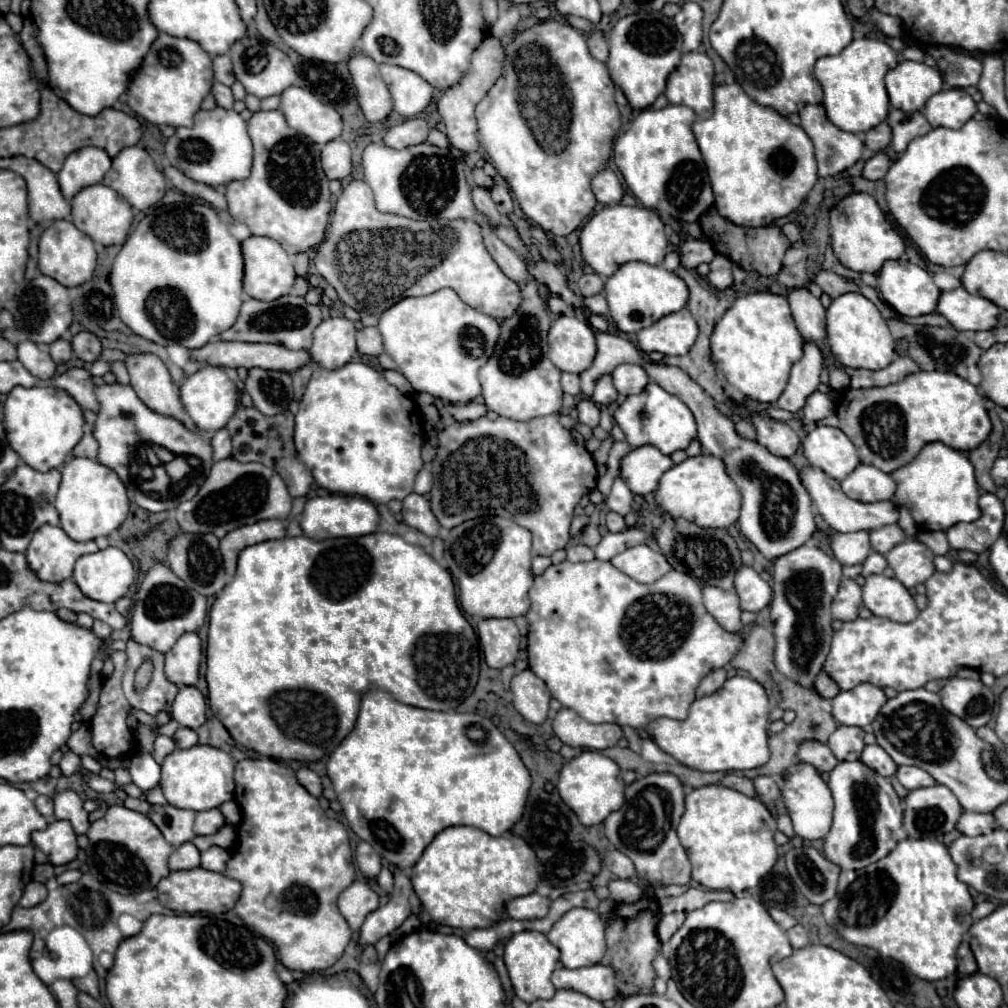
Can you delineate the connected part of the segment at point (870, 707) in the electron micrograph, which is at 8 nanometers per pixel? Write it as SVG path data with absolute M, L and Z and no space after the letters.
M860 684L852 690L840 692L832 700L832 716L844 726L868 726L874 722L880 706L884 706L886 696L874 684Z

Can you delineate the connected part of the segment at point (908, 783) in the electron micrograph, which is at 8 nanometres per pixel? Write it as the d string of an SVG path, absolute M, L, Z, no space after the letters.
M898 766L896 776L906 790L916 790L922 786L934 786L936 784L936 780L926 770L922 770L918 766Z

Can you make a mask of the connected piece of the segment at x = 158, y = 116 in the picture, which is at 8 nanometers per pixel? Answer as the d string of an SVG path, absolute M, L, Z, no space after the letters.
M160 34L152 42L142 64L132 74L128 82L126 102L138 116L152 124L168 124L174 128L192 126L192 118L200 110L204 96L210 94L212 82L212 56L204 52L198 42Z

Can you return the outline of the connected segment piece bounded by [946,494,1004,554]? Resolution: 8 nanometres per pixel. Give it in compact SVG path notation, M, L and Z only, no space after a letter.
M982 494L978 500L982 516L970 524L956 524L952 530L946 530L948 542L954 550L984 552L988 550L1002 532L1004 526L1004 506L994 494Z

